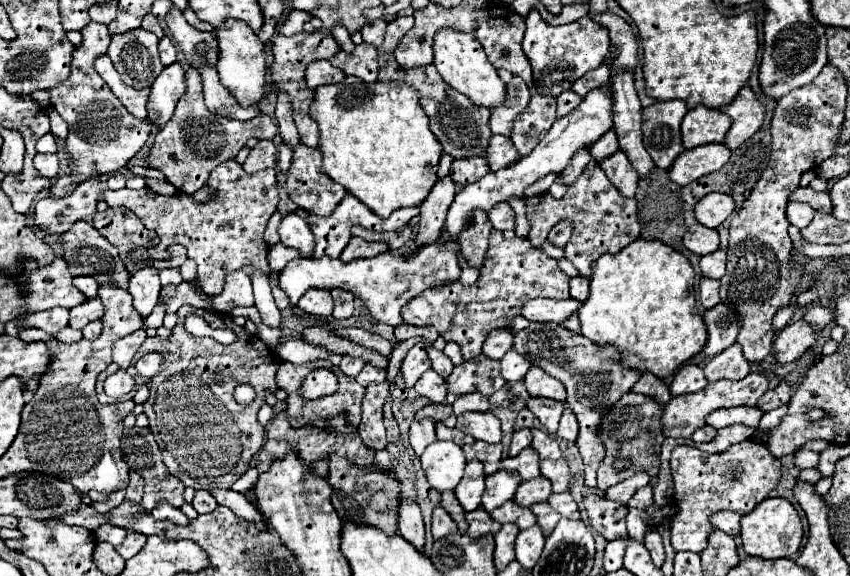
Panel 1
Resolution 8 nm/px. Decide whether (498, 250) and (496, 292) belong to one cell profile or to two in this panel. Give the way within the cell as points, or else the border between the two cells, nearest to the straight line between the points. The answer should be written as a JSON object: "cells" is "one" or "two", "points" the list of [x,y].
{"cells":"one","points":[[499,269],[489,282]]}

